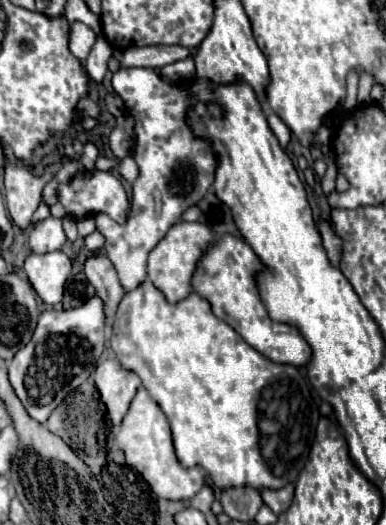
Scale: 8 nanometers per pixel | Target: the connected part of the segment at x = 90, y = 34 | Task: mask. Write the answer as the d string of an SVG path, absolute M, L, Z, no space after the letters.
M75 22L75 24L71 26L69 50L85 64L85 58L87 58L91 46L95 44L95 38L97 38L97 34L95 34L89 26L85 26L83 22Z

